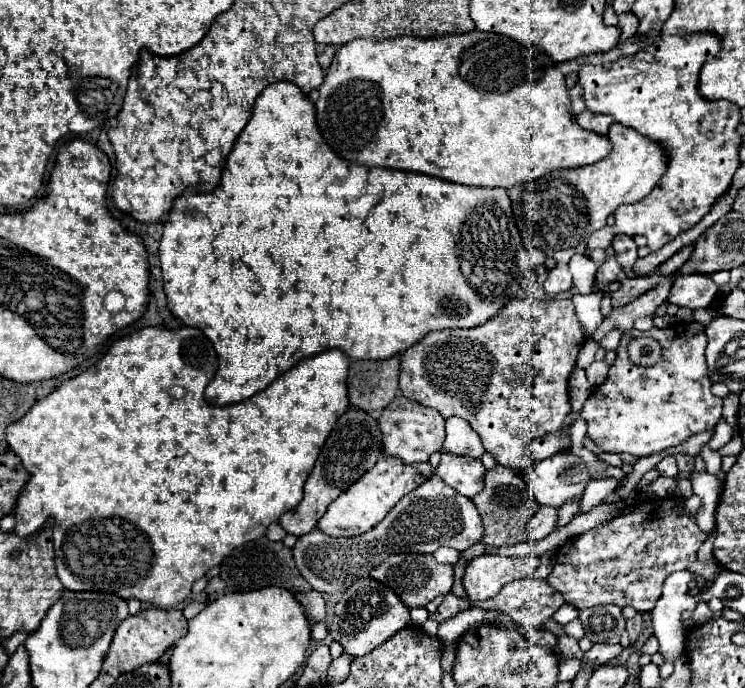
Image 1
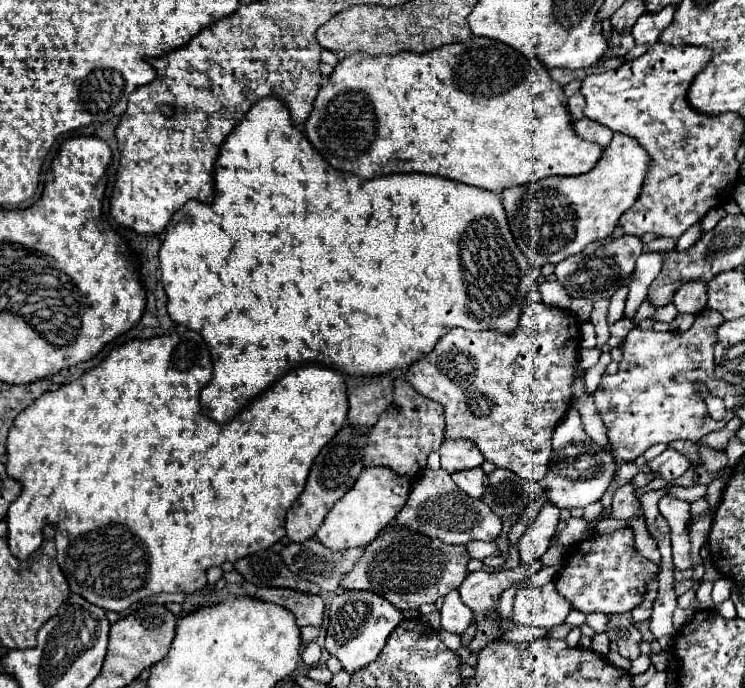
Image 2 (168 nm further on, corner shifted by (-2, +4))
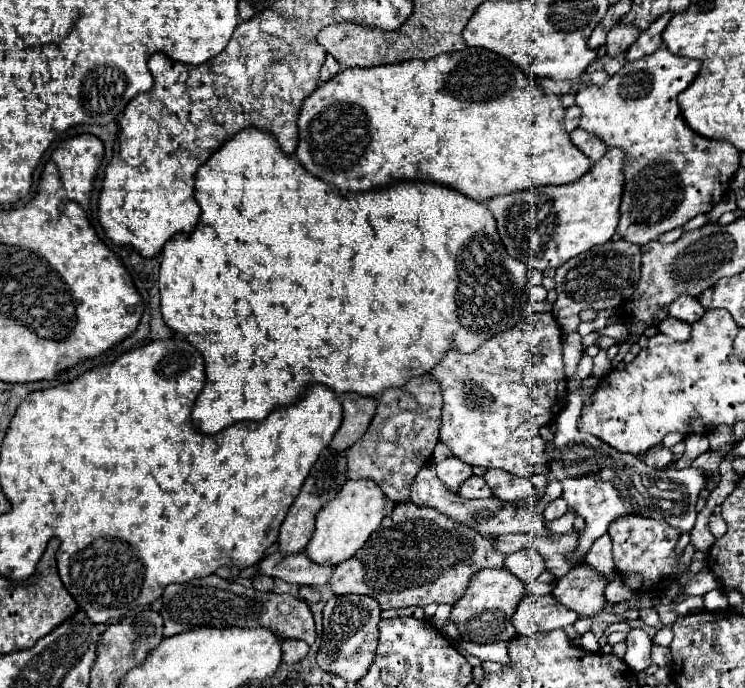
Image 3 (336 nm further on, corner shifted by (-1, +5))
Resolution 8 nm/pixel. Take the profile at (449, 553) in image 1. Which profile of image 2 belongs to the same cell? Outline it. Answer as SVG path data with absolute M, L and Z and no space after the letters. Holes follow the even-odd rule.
M469 542L469 544L465 544L465 548L467 548L467 554L477 560L499 554L499 548L495 546L495 542Z

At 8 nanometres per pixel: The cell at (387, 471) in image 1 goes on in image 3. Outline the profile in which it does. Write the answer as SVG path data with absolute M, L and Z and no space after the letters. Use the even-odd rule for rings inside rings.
M346 481L340 493L328 501L316 515L316 529L312 541L306 545L304 553L310 561L318 565L340 565L342 561L350 559L378 529L382 519L394 509L394 503L382 497L382 489L374 485L374 481Z

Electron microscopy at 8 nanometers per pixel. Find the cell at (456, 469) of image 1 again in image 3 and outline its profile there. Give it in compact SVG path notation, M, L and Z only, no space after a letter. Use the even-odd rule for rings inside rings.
M470 477L464 481L462 489L460 489L460 495L466 497L466 499L484 499L484 497L492 497L492 491L490 487L486 485L484 477Z

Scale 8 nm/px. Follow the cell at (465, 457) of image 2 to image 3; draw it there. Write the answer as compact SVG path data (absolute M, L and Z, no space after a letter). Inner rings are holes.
M450 457L450 459L444 459L442 463L438 463L436 471L438 471L438 479L452 493L458 493L460 485L472 475L472 467L462 465L462 461L458 461L456 457Z

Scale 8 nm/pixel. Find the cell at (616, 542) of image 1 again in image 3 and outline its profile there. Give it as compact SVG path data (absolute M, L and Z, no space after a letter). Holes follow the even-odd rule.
M580 565L556 581L552 595L580 617L592 617L606 607L604 589L608 581L600 577L590 565Z

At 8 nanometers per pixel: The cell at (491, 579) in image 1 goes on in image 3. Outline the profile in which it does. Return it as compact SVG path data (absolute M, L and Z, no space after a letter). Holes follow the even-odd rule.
M482 569L472 577L464 597L452 605L448 621L452 621L458 627L462 641L472 641L472 643L508 641L516 635L516 629L512 625L512 615L524 593L526 593L524 585L508 569Z

